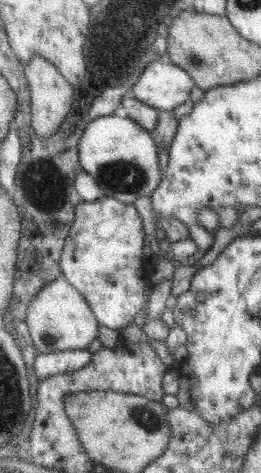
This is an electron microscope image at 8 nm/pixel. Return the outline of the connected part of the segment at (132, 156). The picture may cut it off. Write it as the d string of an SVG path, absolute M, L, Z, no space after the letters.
M109 114L96 118L86 128L80 140L80 162L84 170L98 181L105 196L130 204L136 198L148 197L159 186L162 176L156 159L157 145L152 134L136 122Z

